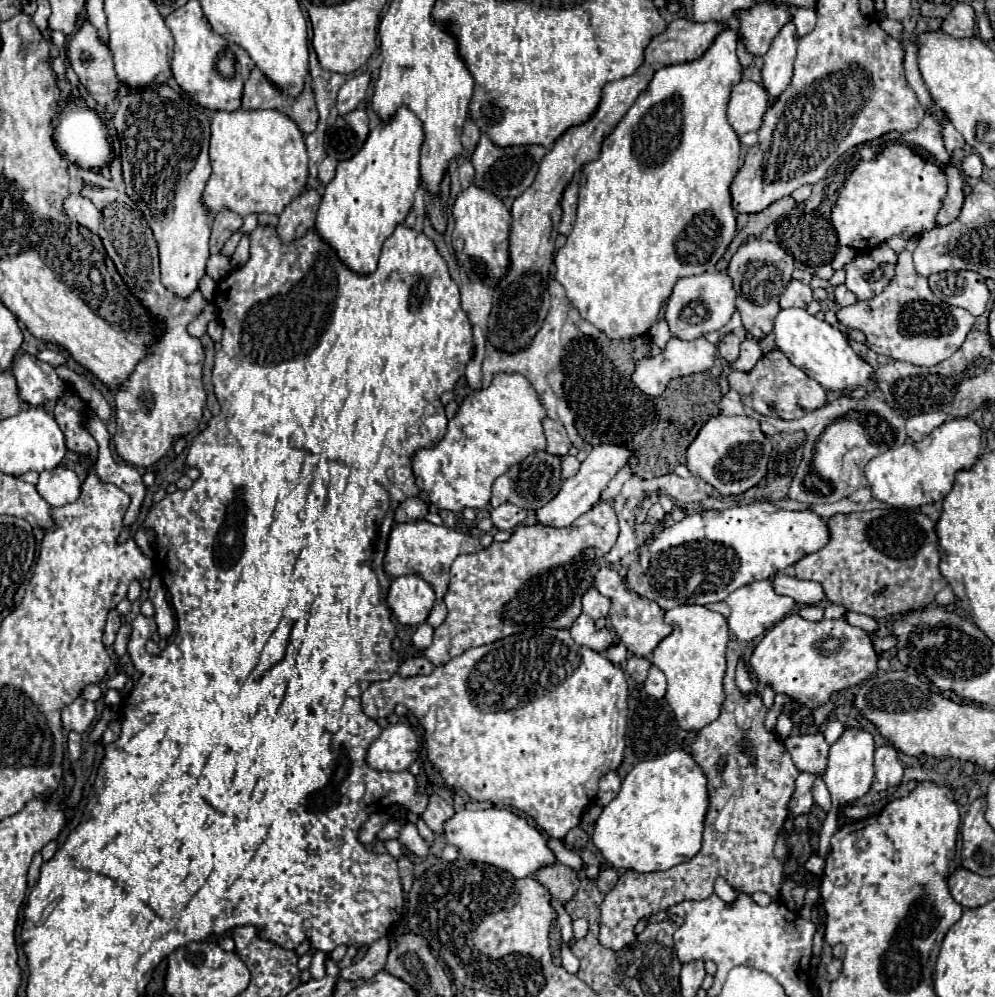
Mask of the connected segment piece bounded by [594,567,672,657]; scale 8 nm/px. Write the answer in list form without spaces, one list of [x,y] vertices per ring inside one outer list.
[[[600,567],[598,573],[594,575],[594,587],[606,595],[608,599],[612,599],[612,607],[610,607],[610,623],[618,635],[618,639],[626,645],[626,649],[638,657],[648,657],[658,643],[668,637],[672,633],[672,627],[668,623],[664,623],[664,611],[660,609],[660,605],[656,605],[656,601],[648,601],[644,597],[640,597],[638,593],[632,593],[626,587],[624,577],[620,577],[618,571],[610,569],[610,567]]]

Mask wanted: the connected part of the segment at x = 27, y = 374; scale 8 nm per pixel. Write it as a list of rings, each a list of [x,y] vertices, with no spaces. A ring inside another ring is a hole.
[[[22,353],[14,359],[12,373],[16,377],[20,397],[30,405],[56,401],[66,387],[52,365],[40,361],[36,355],[30,353]]]

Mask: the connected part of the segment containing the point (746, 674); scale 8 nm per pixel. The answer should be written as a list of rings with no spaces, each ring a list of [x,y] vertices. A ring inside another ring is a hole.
[[[744,657],[738,659],[738,667],[736,667],[736,685],[742,689],[742,693],[750,693],[754,689],[754,683],[750,679],[750,671],[748,671],[748,663],[744,661]]]

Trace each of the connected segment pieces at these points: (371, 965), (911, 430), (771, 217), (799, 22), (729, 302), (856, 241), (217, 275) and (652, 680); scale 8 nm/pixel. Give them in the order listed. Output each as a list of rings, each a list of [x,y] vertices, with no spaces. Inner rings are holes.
[[[380,937],[378,941],[374,941],[368,947],[366,955],[358,963],[342,969],[340,971],[340,977],[350,979],[350,981],[356,981],[356,979],[368,979],[368,977],[376,975],[386,965],[388,949],[390,949],[390,939],[388,937]]]
[[[930,411],[930,413],[914,415],[906,423],[906,433],[912,441],[920,441],[928,433],[932,433],[938,425],[942,425],[946,419],[948,419],[948,415],[944,411]]]
[[[782,197],[780,201],[772,203],[768,209],[754,213],[754,215],[738,215],[738,229],[736,229],[736,237],[732,239],[730,247],[726,249],[726,253],[722,255],[722,259],[718,261],[718,269],[726,271],[730,257],[736,253],[736,249],[748,239],[748,235],[760,235],[770,223],[774,223],[778,217],[786,215],[790,209],[796,207],[796,201],[792,197]]]
[[[796,9],[796,29],[800,35],[808,35],[814,29],[814,9]]]
[[[702,273],[702,275],[696,275],[696,277],[686,277],[686,279],[678,279],[678,283],[674,285],[674,291],[668,299],[668,305],[666,305],[666,323],[670,327],[670,335],[672,337],[678,337],[682,341],[694,341],[706,333],[714,333],[718,329],[722,329],[732,313],[736,311],[734,307],[734,299],[736,299],[736,291],[732,289],[732,279],[726,275],[726,273]],[[692,301],[700,301],[704,307],[706,307],[706,317],[700,319],[698,323],[694,321],[688,321],[684,317],[684,309],[692,303]]]
[[[890,145],[880,155],[876,155],[872,161],[860,161],[856,169],[848,175],[834,207],[832,207],[832,225],[836,229],[836,237],[840,245],[848,245],[858,253],[868,253],[876,245],[888,241],[894,235],[900,235],[904,239],[912,239],[916,233],[924,233],[936,227],[936,215],[944,205],[948,185],[944,171],[922,159],[918,153],[914,153],[906,145]]]
[[[212,255],[208,259],[208,275],[214,279],[214,281],[220,281],[222,277],[226,277],[230,271],[232,271],[232,265],[230,265],[230,257],[226,255]]]
[[[654,665],[650,667],[648,677],[644,681],[644,689],[654,699],[662,699],[664,697],[664,693],[666,693],[666,677],[658,667],[654,667]]]

